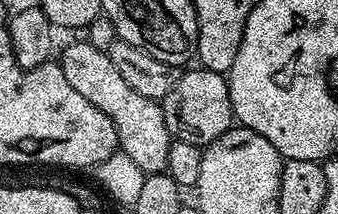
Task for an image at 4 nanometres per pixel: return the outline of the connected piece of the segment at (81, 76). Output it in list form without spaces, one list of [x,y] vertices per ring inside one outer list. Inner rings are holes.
[[[90,42],[68,44],[62,51],[60,66],[64,77],[68,77],[72,89],[76,89],[80,97],[88,97],[88,101],[92,101],[92,105],[96,105],[100,113],[108,113],[108,117],[116,125],[121,154],[132,157],[132,161],[136,161],[136,165],[140,165],[140,169],[147,175],[163,174],[168,165],[172,136],[164,121],[161,102],[136,93],[136,89],[132,89],[132,85],[124,81],[124,76],[117,71],[116,65],[112,65],[109,54],[94,48]]]

